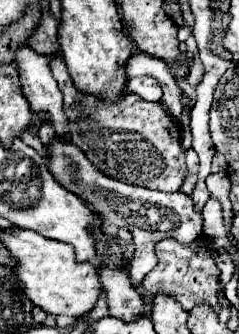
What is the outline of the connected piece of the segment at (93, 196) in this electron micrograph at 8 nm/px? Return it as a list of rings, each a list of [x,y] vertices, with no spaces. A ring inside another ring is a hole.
[[[56,139],[50,147],[44,147],[44,151],[48,153],[48,157],[46,157],[48,169],[54,175],[54,179],[58,179],[58,183],[62,183],[62,187],[66,187],[68,191],[76,193],[80,199],[84,199],[110,225],[124,227],[124,229],[128,229],[132,233],[132,237],[134,237],[132,243],[136,245],[134,247],[134,259],[132,259],[132,265],[130,265],[130,275],[134,279],[134,287],[140,289],[140,281],[144,279],[144,275],[154,269],[154,265],[156,265],[154,247],[156,247],[158,241],[162,241],[166,237],[172,237],[172,239],[176,239],[180,243],[192,243],[192,241],[200,239],[200,215],[194,211],[192,199],[188,195],[182,195],[180,191],[176,191],[176,193],[162,193],[162,191],[150,191],[146,187],[134,187],[134,185],[118,183],[118,181],[102,175],[100,171],[94,171],[94,165],[86,159],[86,155],[82,155],[82,151],[72,141],[62,143],[62,139]]]

